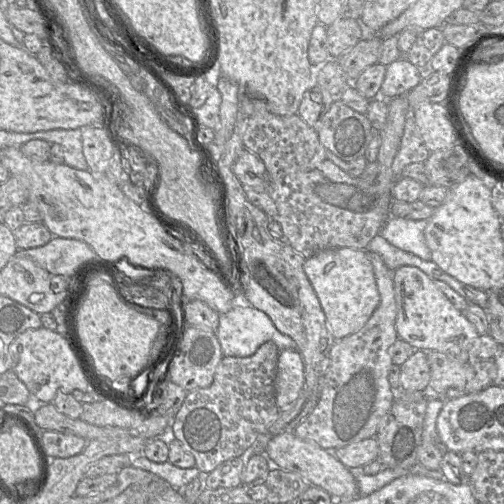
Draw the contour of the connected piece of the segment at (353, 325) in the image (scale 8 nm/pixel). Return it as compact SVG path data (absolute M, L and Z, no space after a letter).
M349 247L322 250L304 262L304 272L316 292L335 340L360 330L380 303L368 252Z

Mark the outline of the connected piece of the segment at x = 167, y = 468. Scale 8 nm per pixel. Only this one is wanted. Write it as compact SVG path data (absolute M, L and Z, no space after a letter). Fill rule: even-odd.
M143 454L132 456L131 465L161 477L176 490L200 476L200 471L196 466L192 468L179 468L169 461L164 463L150 461Z

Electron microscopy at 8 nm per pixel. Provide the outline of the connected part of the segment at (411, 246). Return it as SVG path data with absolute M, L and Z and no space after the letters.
M390 217L380 234L392 245L410 252L423 260L431 260L431 252L424 231L428 220Z

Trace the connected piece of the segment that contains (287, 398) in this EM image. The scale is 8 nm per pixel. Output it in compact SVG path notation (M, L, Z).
M297 349L279 352L275 379L276 403L279 409L287 408L305 388L304 363Z

